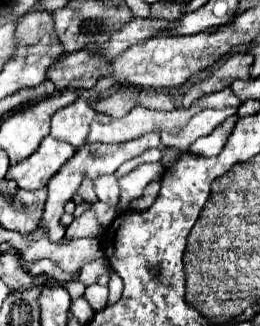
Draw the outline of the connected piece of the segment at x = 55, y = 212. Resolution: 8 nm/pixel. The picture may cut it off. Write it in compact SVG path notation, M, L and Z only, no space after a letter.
M146 133L146 135L142 135L142 137L134 139L134 141L122 143L120 147L96 147L96 151L92 151L92 147L88 147L88 145L82 145L72 159L68 159L68 163L48 181L48 185L46 185L48 199L46 199L44 215L42 215L40 223L38 223L38 227L44 229L44 233L46 233L46 237L50 241L60 241L64 237L64 233L66 233L66 227L60 223L60 217L64 213L64 205L76 195L82 181L86 177L95 179L100 175L112 175L124 161L128 161L132 157L138 157L146 149L154 149L154 147L160 147L160 135L158 133Z

